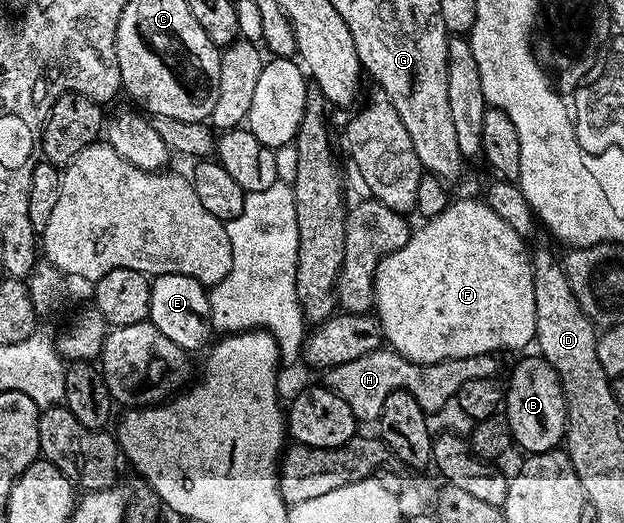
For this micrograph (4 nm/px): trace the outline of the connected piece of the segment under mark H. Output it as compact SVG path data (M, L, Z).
M382 349L367 353L367 357L358 357L356 361L347 361L347 365L331 367L324 372L324 386L330 387L355 413L358 421L365 419L380 420L385 410L387 397L396 391L407 390L417 399L417 404L427 413L436 413L456 396L457 390L466 381L475 381L475 377L494 378L498 373L496 358L493 355L476 355L462 359L448 359L442 363L412 363L402 357L398 351Z

